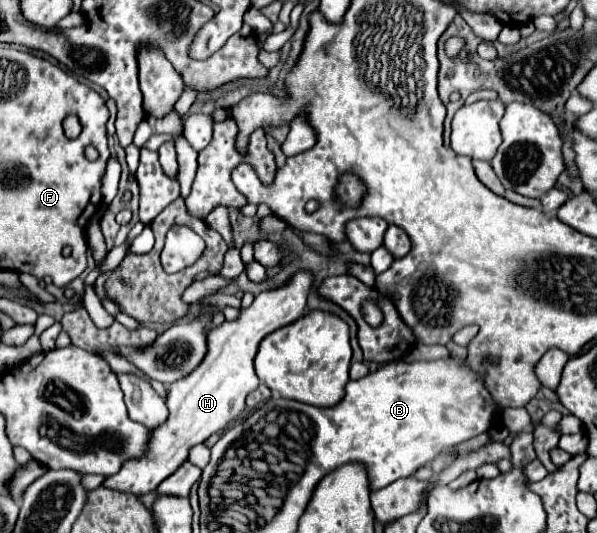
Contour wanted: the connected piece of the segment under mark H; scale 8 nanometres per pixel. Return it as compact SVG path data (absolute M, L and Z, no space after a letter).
M296 272L286 286L258 294L250 308L240 310L238 320L212 328L208 334L208 354L202 360L202 366L198 366L190 378L182 378L182 382L168 386L166 406L170 416L162 426L158 426L158 430L152 430L150 454L146 454L146 458L126 462L126 466L122 466L118 474L106 478L102 486L118 492L134 492L138 496L156 490L162 480L174 474L188 460L192 446L208 440L212 434L226 428L226 424L232 422L238 414L242 414L246 408L246 396L260 384L254 372L254 356L260 342L264 336L282 326L288 326L306 312L310 284L310 272Z

